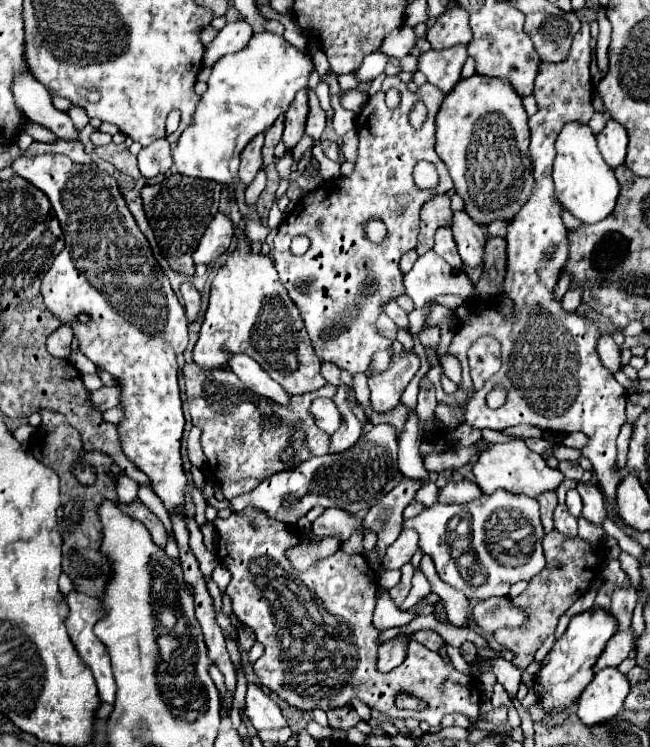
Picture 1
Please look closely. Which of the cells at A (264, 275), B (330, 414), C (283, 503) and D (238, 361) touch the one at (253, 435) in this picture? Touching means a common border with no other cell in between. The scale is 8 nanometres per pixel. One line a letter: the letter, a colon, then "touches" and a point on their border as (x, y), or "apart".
A: touches (207, 369)
B: touches (314, 419)
C: touches (279, 472)
D: touches (256, 391)

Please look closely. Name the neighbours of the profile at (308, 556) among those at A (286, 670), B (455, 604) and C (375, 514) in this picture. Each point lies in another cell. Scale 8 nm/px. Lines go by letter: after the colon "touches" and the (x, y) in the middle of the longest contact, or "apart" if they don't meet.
A: touches (312, 563)
B: apart
C: apart

